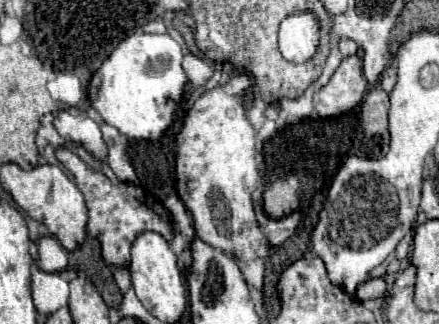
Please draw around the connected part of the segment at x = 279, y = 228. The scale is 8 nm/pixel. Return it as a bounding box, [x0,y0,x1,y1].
[256,208,301,246]

